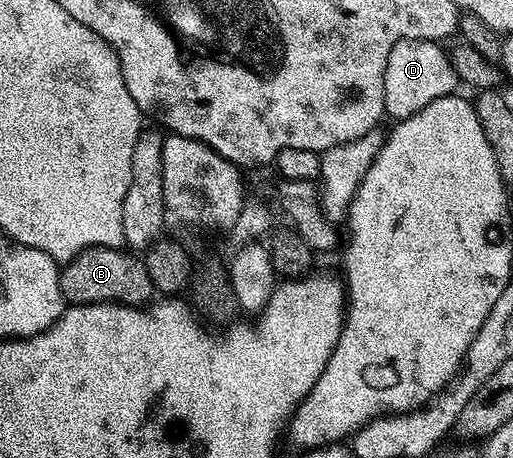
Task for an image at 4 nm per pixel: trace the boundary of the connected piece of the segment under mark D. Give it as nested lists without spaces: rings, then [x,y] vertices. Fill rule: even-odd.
[[[401,40],[388,54],[384,74],[385,115],[395,121],[406,120],[416,110],[424,110],[436,98],[453,96],[459,91],[460,81],[452,70],[447,49],[437,40]]]

